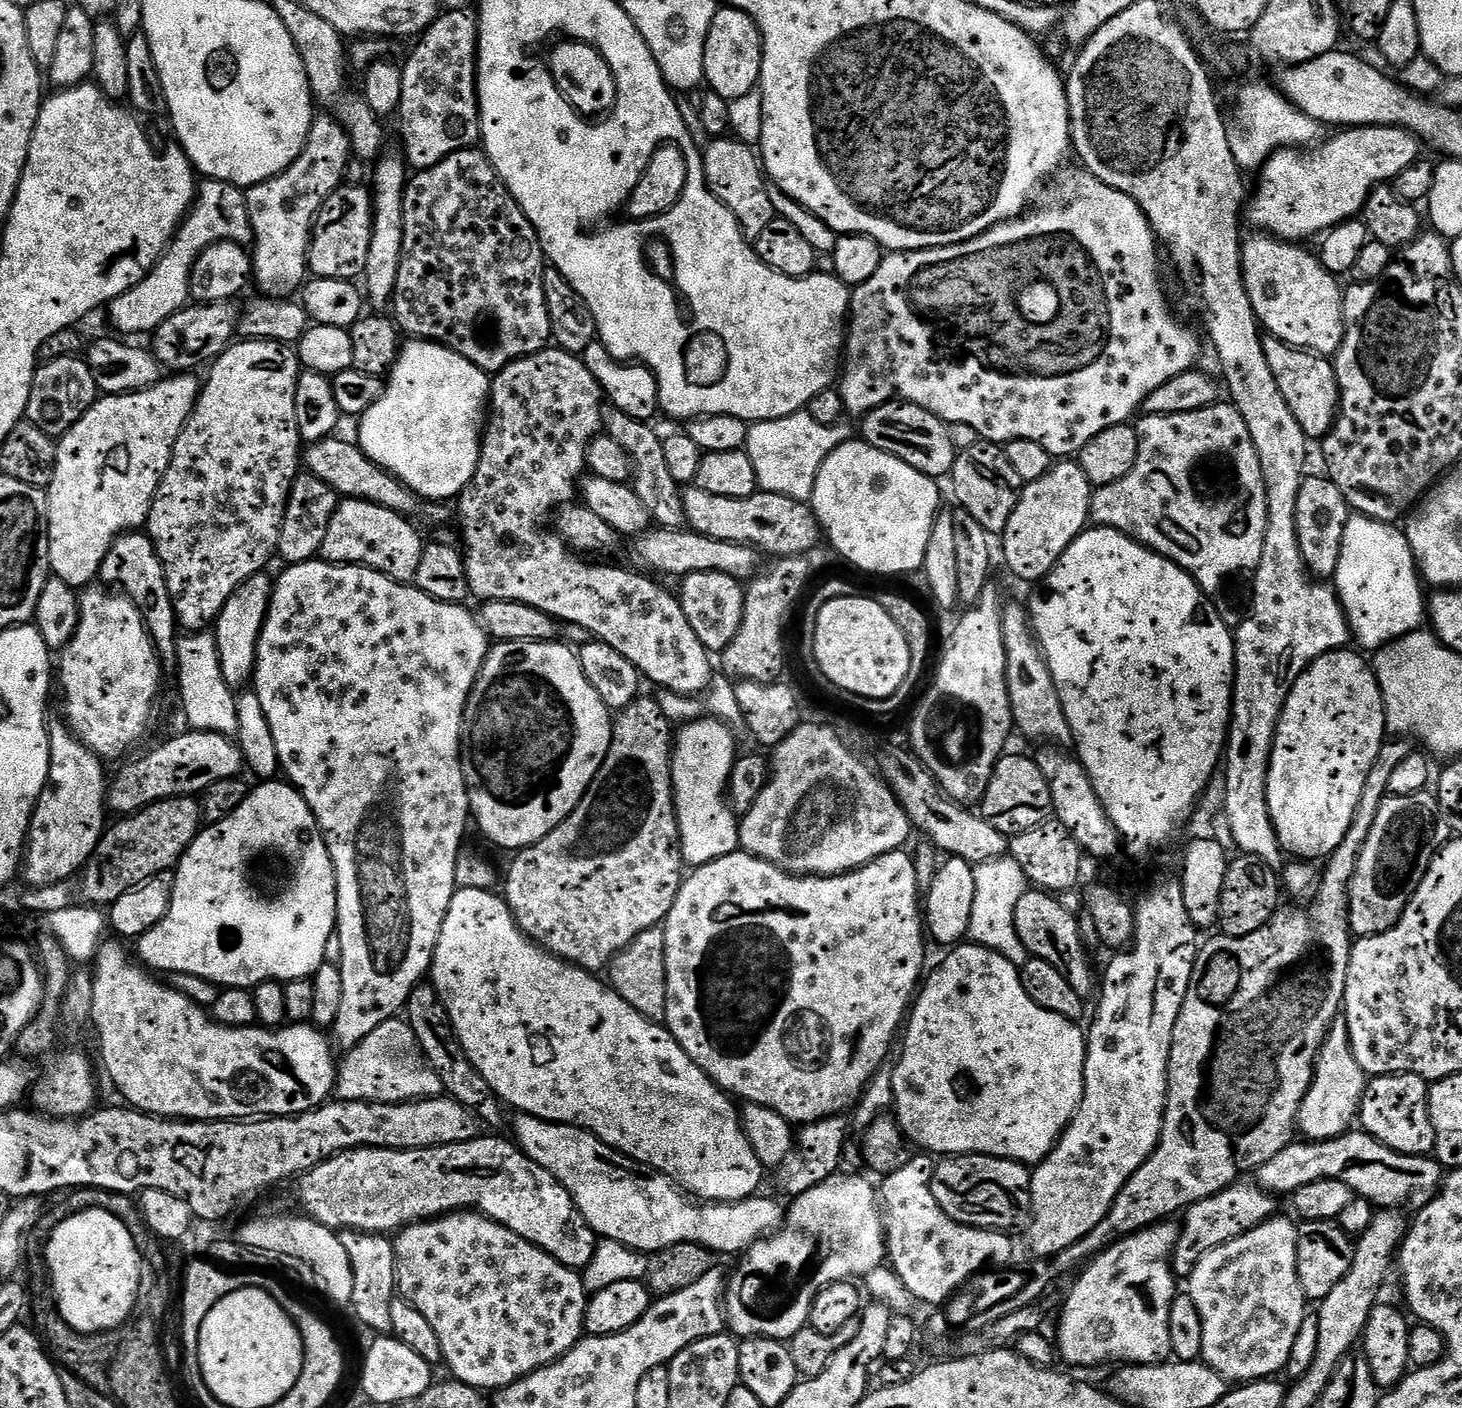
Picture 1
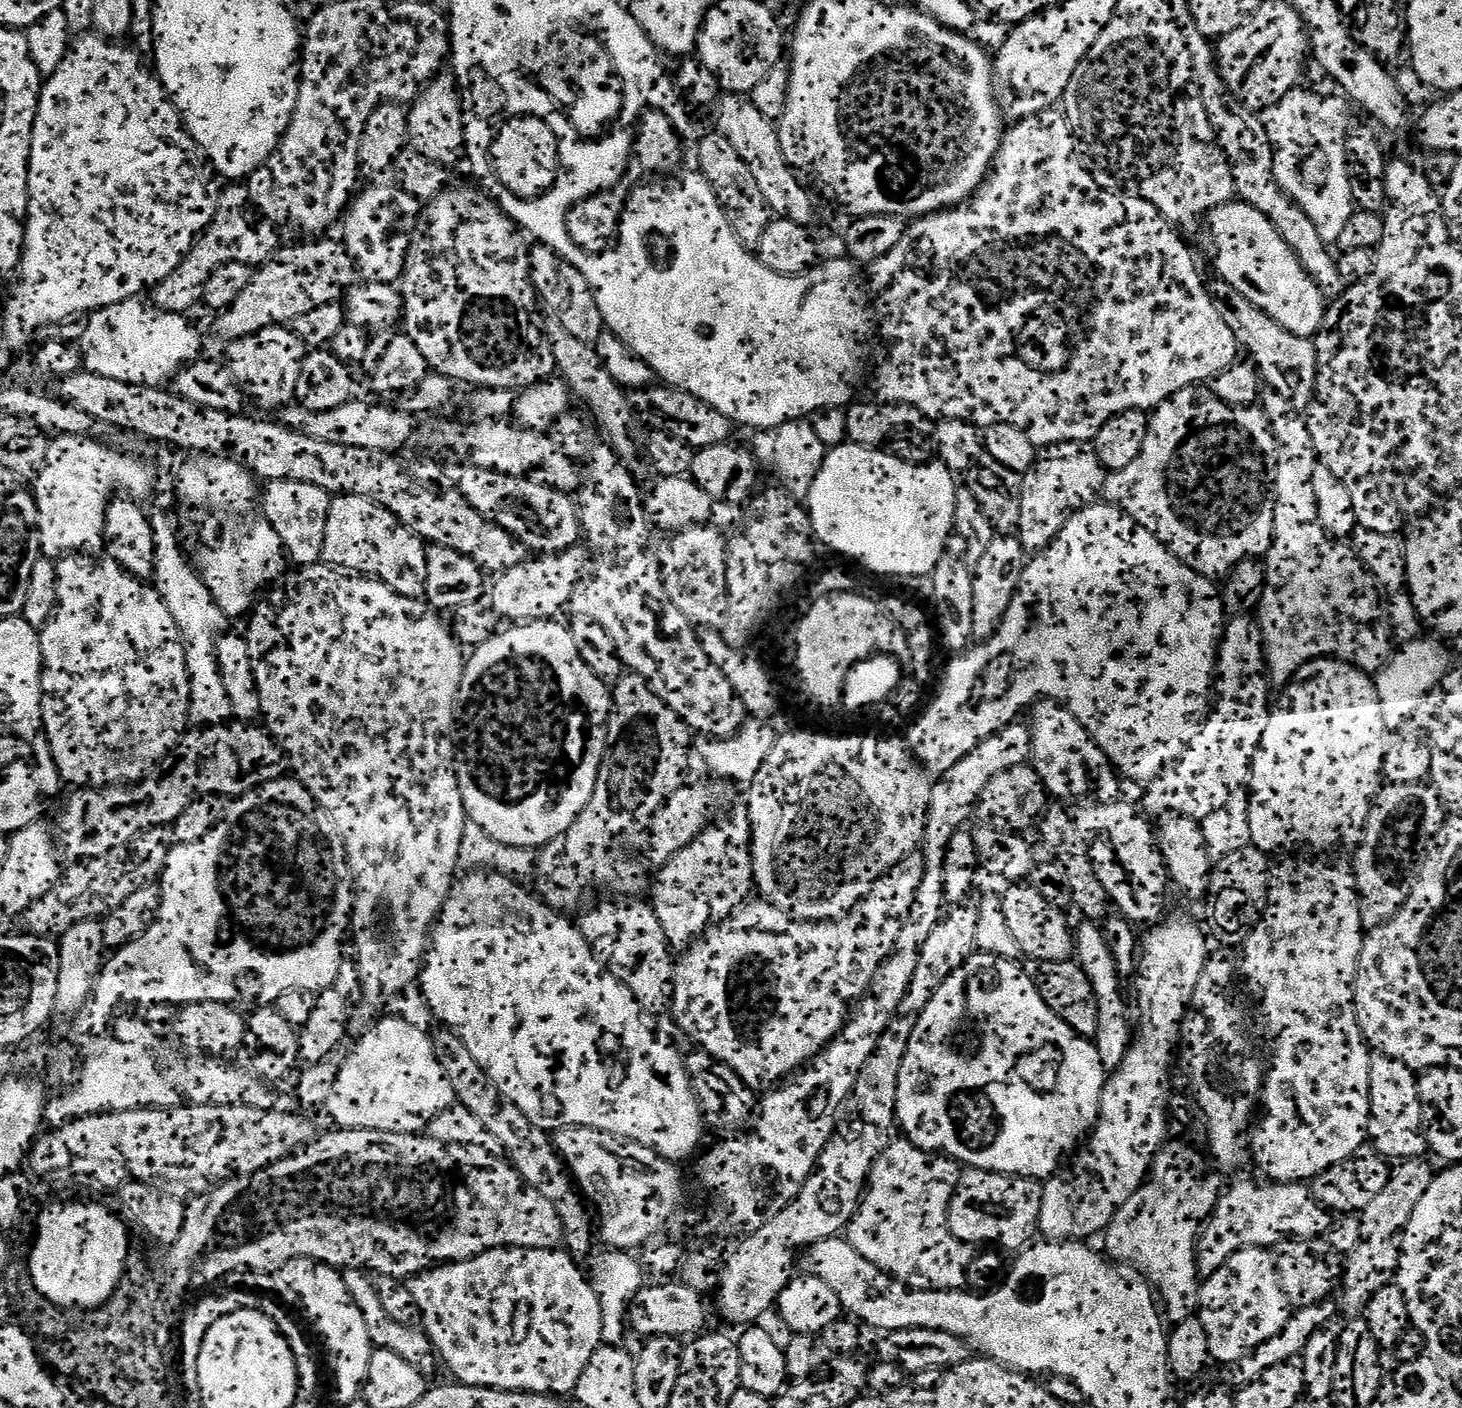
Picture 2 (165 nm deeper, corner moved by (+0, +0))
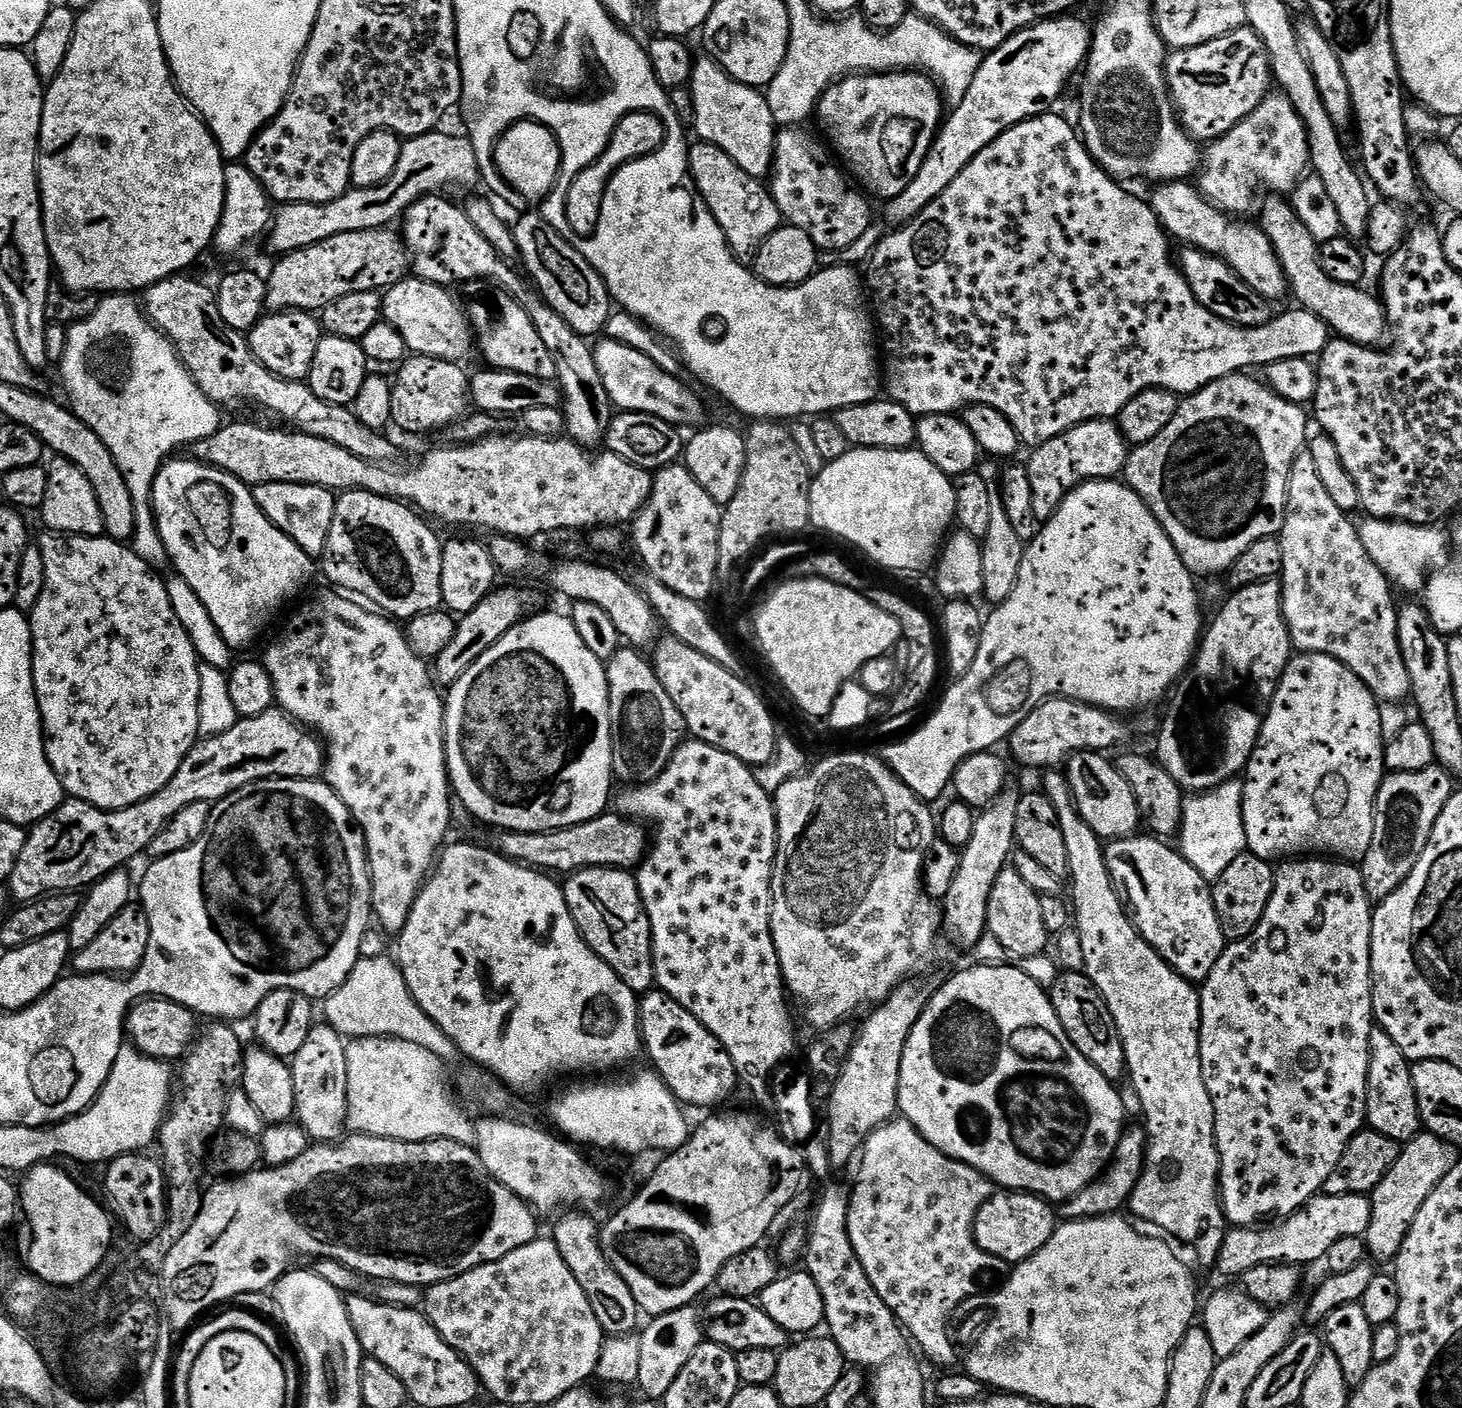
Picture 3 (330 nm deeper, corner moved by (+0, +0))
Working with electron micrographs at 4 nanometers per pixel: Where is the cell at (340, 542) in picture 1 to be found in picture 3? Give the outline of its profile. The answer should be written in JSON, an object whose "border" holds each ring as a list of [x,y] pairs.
{"border":[[[359,490],[339,493],[334,522],[328,535],[328,545],[322,557],[324,572],[332,583],[329,585],[357,597],[365,596],[360,598],[375,606],[381,613],[400,622],[410,621],[418,614],[437,611],[442,604],[444,544],[436,537],[436,532],[431,526],[433,527],[427,519],[421,518],[409,505],[399,500]]]}

